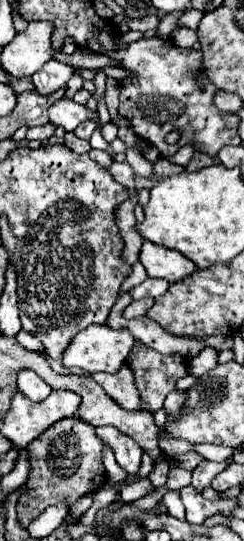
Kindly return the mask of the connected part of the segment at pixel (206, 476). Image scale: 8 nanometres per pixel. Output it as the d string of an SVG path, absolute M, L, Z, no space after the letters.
M202 462L194 472L192 472L192 486L196 488L198 494L202 494L202 490L210 488L210 482L214 480L214 476L218 472L222 472L226 468L226 462Z

